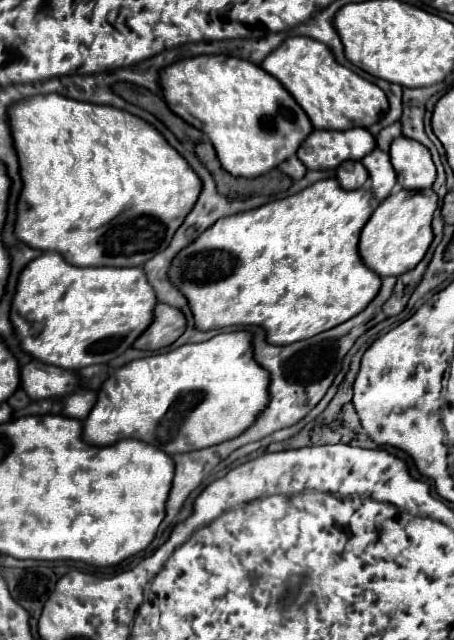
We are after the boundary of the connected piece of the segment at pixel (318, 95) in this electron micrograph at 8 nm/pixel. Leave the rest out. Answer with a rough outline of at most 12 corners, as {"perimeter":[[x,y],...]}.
{"perimeter":[[310,37],[284,39],[260,67],[314,129],[370,127],[384,91]]}

